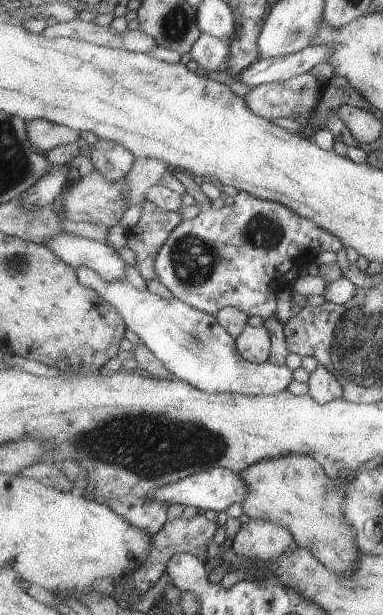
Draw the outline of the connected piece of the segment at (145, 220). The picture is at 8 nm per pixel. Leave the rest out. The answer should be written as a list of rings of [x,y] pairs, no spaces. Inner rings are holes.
[[[152,201],[144,203],[140,219],[129,231],[128,236],[128,246],[136,255],[135,267],[140,271],[140,275],[144,280],[156,280],[156,257],[158,257],[160,249],[164,247],[164,243],[168,241],[168,237],[170,237],[174,228],[178,227],[184,220],[179,212],[167,212],[160,209],[158,205],[154,205]]]

